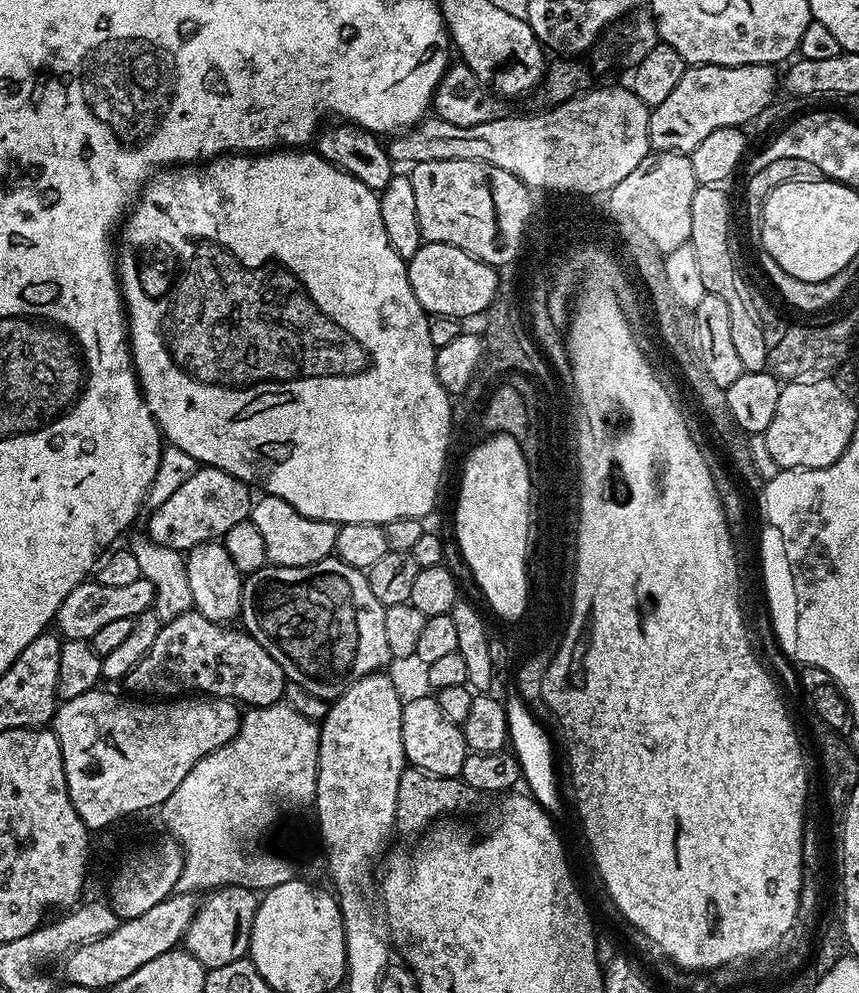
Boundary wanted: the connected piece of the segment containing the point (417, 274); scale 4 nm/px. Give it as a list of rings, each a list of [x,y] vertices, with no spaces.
[[[424,242],[421,243],[418,254],[414,254],[414,258],[406,263],[414,298],[418,298],[424,311],[431,315],[453,316],[454,319],[464,322],[467,321],[467,316],[479,317],[486,313],[492,300],[497,297],[497,269],[466,254],[466,250],[458,250],[458,246]]]

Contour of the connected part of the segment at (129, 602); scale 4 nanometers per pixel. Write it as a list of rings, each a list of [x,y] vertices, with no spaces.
[[[144,577],[130,582],[127,586],[102,586],[95,580],[87,580],[63,599],[62,605],[56,611],[54,626],[63,639],[90,640],[107,623],[128,617],[136,619],[149,611],[155,605],[155,601],[154,584]]]

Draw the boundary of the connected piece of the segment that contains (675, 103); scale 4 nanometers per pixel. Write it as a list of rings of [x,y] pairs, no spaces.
[[[694,64],[685,67],[678,86],[657,108],[650,112],[650,145],[657,152],[682,152],[690,154],[702,138],[708,137],[719,128],[748,126],[755,116],[760,116],[768,108],[776,88],[778,92],[778,72],[771,64],[751,64],[750,66],[714,66],[713,64]]]

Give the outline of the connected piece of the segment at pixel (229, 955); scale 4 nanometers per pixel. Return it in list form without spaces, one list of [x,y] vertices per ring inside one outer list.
[[[230,885],[209,891],[203,899],[199,901],[194,918],[184,934],[183,951],[198,958],[205,970],[245,959],[248,956],[250,930],[254,926],[257,893]]]

